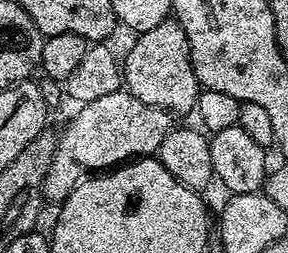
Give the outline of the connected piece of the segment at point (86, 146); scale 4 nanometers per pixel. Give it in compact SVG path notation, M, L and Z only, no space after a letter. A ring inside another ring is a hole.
M124 88L114 91L110 96L83 103L77 110L80 111L69 120L68 127L64 134L62 130L56 143L56 155L42 191L45 199L67 198L74 185L72 173L79 166L85 166L88 172L104 172L129 160L155 155L162 140L166 140L166 132L170 132L174 125L173 115L168 111L142 104L142 100Z

